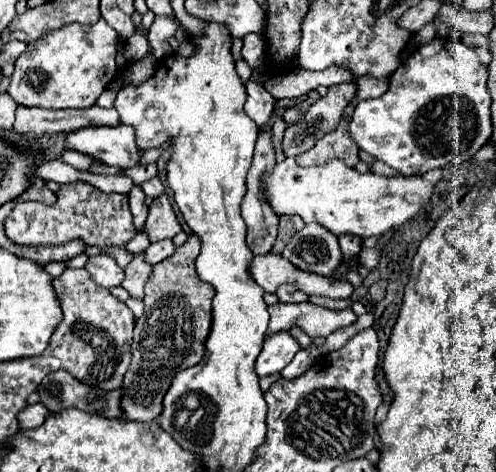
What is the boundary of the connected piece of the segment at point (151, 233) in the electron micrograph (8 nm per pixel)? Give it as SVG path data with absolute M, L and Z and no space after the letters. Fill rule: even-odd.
M159 195L149 205L149 217L143 225L143 233L147 233L149 241L163 241L173 239L181 231L181 223L177 221L177 215L173 213L173 207L167 199L167 195Z

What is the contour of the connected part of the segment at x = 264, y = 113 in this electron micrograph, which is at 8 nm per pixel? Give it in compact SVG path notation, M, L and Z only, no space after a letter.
M247 81L247 103L245 103L244 112L251 118L259 128L262 128L273 115L273 105L275 99L265 91L261 83Z

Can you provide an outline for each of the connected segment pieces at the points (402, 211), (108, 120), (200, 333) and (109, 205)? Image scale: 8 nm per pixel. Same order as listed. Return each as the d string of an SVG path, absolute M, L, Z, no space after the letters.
M293 157L277 163L273 167L273 171L263 173L263 189L265 189L265 199L269 201L271 209L275 215L299 215L305 223L319 223L323 225L327 231L331 231L333 235L359 235L359 237L379 237L383 233L387 233L393 227L403 225L405 221L409 221L431 197L433 193L433 185L429 181L425 181L423 177L381 177L375 173L359 173L347 165L343 165L343 161L329 161L325 165L317 165L317 167L299 167L295 163Z
M91 105L91 109L43 109L43 107L23 107L15 111L15 133L29 139L39 139L43 135L67 133L71 129L81 129L87 125L119 125L119 115L115 109L103 109Z
M197 235L175 249L171 257L153 267L145 283L145 313L135 325L131 345L131 365L123 381L123 419L127 421L153 421L161 415L161 401L173 377L197 365L205 353L205 339L211 329L211 301L215 289L203 283L195 271L201 241Z
M87 183L61 185L55 205L23 201L5 221L5 235L17 245L63 245L81 239L85 245L105 249L113 245L123 247L135 233L127 195L103 193Z

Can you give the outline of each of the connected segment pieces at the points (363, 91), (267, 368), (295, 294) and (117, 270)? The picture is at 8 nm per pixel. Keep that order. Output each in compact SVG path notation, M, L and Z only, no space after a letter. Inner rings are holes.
M361 75L355 79L357 85L357 99L365 101L365 99L373 99L373 97L381 97L387 89L389 89L389 81L381 79L381 77L371 77L371 75Z
M289 333L269 335L263 343L263 351L255 361L255 373L259 377L267 377L283 371L283 367L293 359L299 351L299 343Z
M281 285L281 287L277 289L277 297L279 297L279 301L283 301L283 303L301 303L301 301L307 301L307 299L309 299L305 293L297 291L293 285Z
M103 253L101 255L95 255L95 257L89 257L87 263L85 263L85 269L89 271L91 279L97 285L105 287L105 289L111 289L111 287L121 285L123 275L125 275L125 271L115 263L113 257L103 255Z

